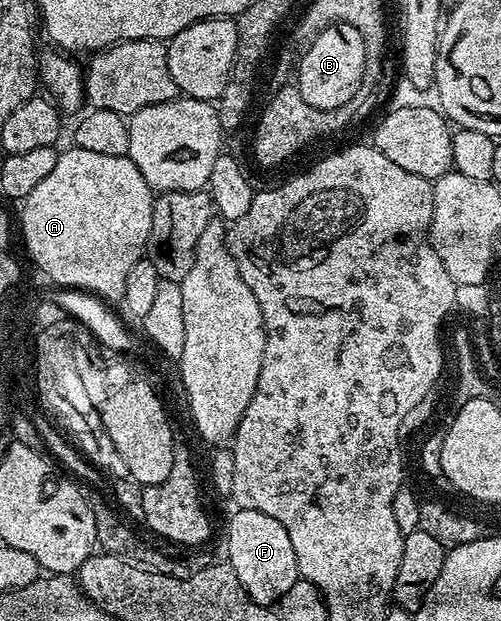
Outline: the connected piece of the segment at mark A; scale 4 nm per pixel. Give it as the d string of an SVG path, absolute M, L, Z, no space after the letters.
M70 147L71 149L63 149L60 152L57 164L53 166L53 171L49 171L49 175L45 175L45 179L41 179L41 183L37 183L37 187L33 187L33 191L29 191L29 195L24 197L21 205L27 210L26 231L27 240L31 244L32 253L38 258L39 264L47 269L49 276L57 277L59 281L79 282L79 287L83 285L94 286L94 294L98 295L107 303L122 302L123 292L125 291L125 275L129 271L129 267L133 267L133 263L137 263L148 252L149 242L151 239L151 228L153 227L153 207L155 206L155 197L153 191L149 187L149 183L145 183L145 175L141 175L141 171L137 171L135 164L131 162L130 157L118 157L117 155L100 155L97 151L85 151L78 147Z

